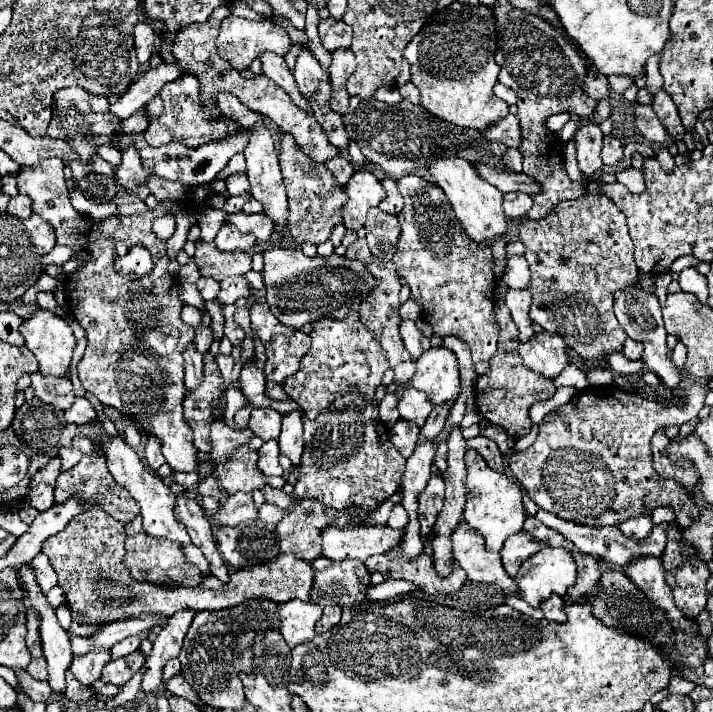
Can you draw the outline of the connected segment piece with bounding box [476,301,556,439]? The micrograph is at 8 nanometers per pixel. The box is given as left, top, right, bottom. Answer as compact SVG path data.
M504 301L494 303L494 317L498 325L498 351L490 361L490 371L486 375L480 375L476 381L476 407L486 421L504 427L504 431L512 439L520 439L532 427L530 413L528 413L530 407L552 399L552 395L556 393L556 385L552 379L546 379L536 371L530 371L528 367L524 367L522 357L518 355L518 345L520 345L518 329Z

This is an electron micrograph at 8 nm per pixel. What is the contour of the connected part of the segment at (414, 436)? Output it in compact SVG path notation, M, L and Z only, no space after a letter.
M398 419L396 425L392 425L388 429L388 435L390 435L390 441L394 443L394 447L400 451L400 455L402 457L410 457L414 447L416 447L420 429L414 423L410 423L410 421Z

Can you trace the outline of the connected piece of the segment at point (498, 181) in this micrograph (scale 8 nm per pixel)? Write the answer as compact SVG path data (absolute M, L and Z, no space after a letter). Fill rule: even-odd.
M474 165L476 171L480 173L482 179L486 179L488 183L492 183L494 187L498 187L502 193L508 191L522 191L528 193L530 197L538 195L540 183L524 173L510 173L510 171L500 171L500 169L488 169L484 165Z

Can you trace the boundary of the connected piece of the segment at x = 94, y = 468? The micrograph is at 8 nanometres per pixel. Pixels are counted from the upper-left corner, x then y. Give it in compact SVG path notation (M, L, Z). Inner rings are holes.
M88 455L82 457L82 461L78 461L76 467L72 467L70 471L62 471L56 479L56 487L54 487L54 501L66 501L70 495L78 493L82 499L90 499L90 501L102 501L108 503L108 513L114 515L114 519L128 523L130 519L134 519L134 515L140 513L138 503L130 497L130 493L120 487L118 483L114 483L114 477L110 475L108 467L106 467L106 459L104 455Z

